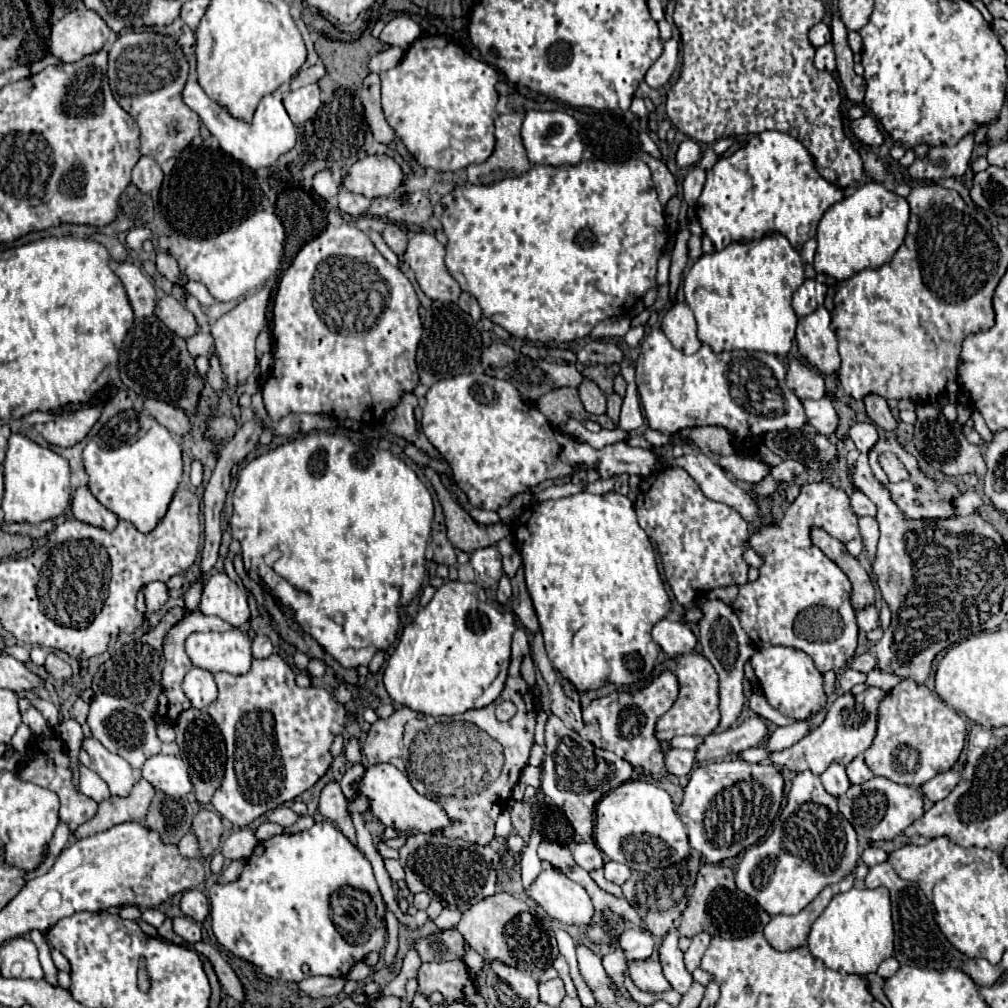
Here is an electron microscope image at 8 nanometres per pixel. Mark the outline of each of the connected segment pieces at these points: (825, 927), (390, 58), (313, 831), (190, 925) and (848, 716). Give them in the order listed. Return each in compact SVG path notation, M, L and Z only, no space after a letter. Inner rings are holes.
M852 888L836 894L826 910L812 924L808 946L814 958L822 960L826 968L842 974L868 974L876 972L882 960L894 954L894 926L890 914L890 892L878 888Z
M386 48L386 50L378 52L378 54L370 60L368 68L370 68L370 72L380 74L382 70L388 70L388 68L396 66L396 64L402 60L402 56L404 56L404 50L402 50L402 48Z
M316 822L310 830L260 842L236 882L210 888L210 904L216 940L272 978L300 982L306 978L302 964L310 966L310 976L346 976L368 952L380 952L386 946L386 906L372 866L332 822Z
M176 916L176 918L172 920L172 928L174 928L174 932L176 932L182 940L186 940L188 944L194 944L194 942L200 942L200 940L202 940L200 926L198 926L192 918L188 918L188 916Z
M866 688L862 694L854 696L850 692L838 696L834 700L834 704L828 708L824 722L810 730L810 734L806 738L802 738L800 742L796 742L794 746L782 750L782 752L770 752L768 760L772 764L784 766L792 772L802 772L802 770L810 770L814 774L822 774L832 762L838 764L850 764L858 754L862 754L866 748L870 748L870 744L874 742L876 736L876 720L878 720L878 706L884 700L886 692L880 688Z

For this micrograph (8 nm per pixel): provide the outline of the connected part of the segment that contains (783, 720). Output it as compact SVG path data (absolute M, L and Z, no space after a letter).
M761 691L754 692L749 700L750 709L759 716L773 722L777 726L791 725L795 720L790 716L783 716L773 709L766 701Z

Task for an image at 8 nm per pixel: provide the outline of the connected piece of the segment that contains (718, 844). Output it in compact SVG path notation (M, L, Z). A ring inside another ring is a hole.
M728 760L728 762L714 762L714 764L702 764L692 770L690 782L684 788L684 802L676 808L678 818L684 822L688 830L690 848L700 852L708 862L722 862L724 858L732 858L744 848L756 844L764 838L764 834L770 830L774 818L780 814L780 802L782 802L782 790L784 780L780 772L768 764L748 764L742 760Z

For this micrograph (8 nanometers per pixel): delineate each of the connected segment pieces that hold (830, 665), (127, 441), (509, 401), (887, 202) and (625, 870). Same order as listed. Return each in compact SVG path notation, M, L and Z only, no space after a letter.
M828 482L818 484L806 484L798 498L790 504L790 508L784 514L784 520L776 526L762 526L758 534L750 536L750 546L762 554L764 564L760 568L760 578L756 582L748 582L746 586L740 586L738 600L734 602L734 612L740 614L742 628L750 634L754 646L788 646L794 650L806 652L818 672L838 672L848 666L848 662L854 656L856 650L856 638L858 638L858 626L854 608L850 606L850 580L844 576L844 572L832 564L830 558L826 558L816 546L810 542L810 528L818 526L828 532L834 532L835 537L850 541L861 538L858 534L858 520L854 514L850 514L850 506L846 506L848 494L832 486Z
M122 410L102 426L82 454L90 476L88 488L96 500L142 534L152 532L164 518L182 480L182 450L170 431L146 412Z
M460 374L436 382L426 394L422 412L420 424L424 436L452 464L454 480L464 490L470 504L482 510L498 510L522 490L536 488L550 478L568 476L572 466L598 464L602 478L620 476L622 472L648 476L648 472L662 470L662 458L656 452L620 442L622 438L628 440L628 434L622 430L614 428L594 434L578 420L568 418L564 424L568 436L554 432L540 410L526 406L518 398L518 390L514 390L510 382L486 374Z
M876 182L862 184L854 194L826 210L818 222L818 248L814 256L816 272L828 274L836 280L846 280L866 268L878 268L886 264L904 242L908 216L910 208L906 198L886 190Z
M604 864L604 872L606 872L606 880L614 882L614 884L624 884L626 878L630 878L630 868L628 866L622 866L622 864Z

